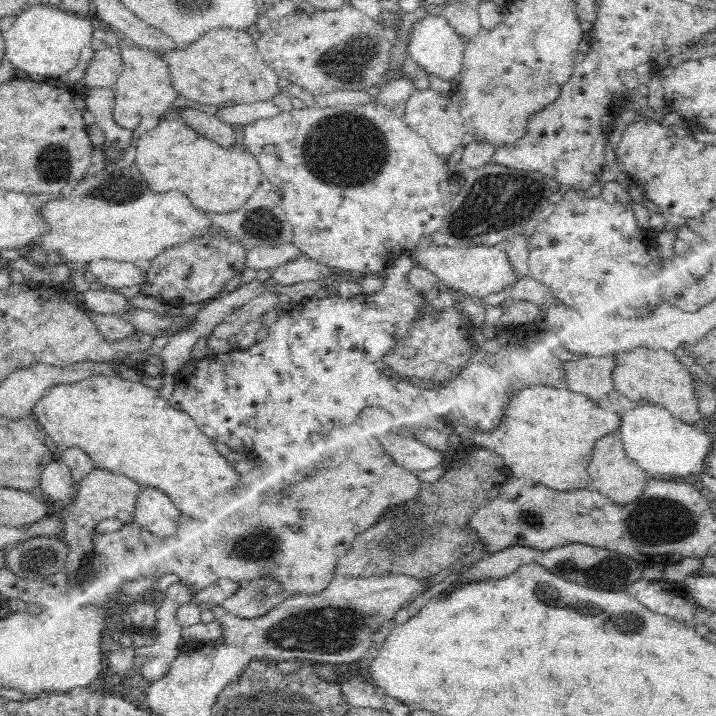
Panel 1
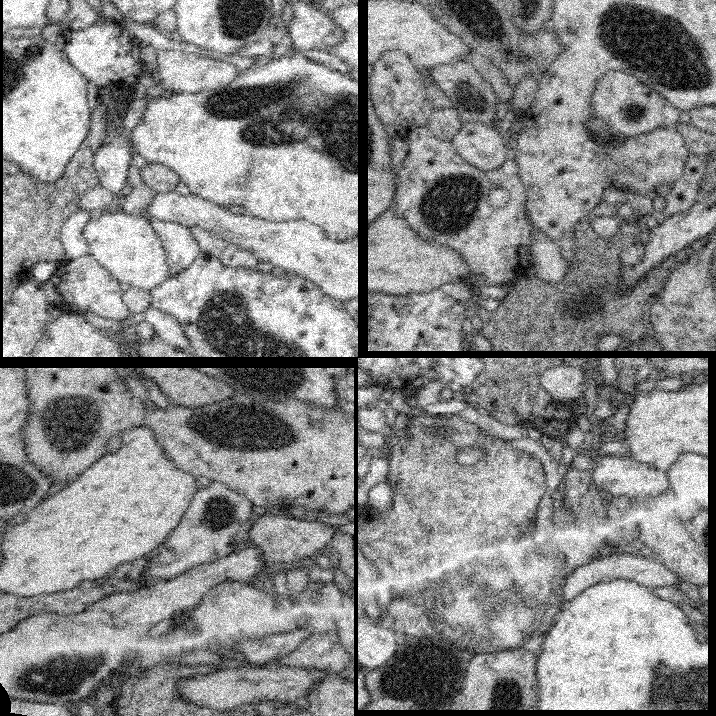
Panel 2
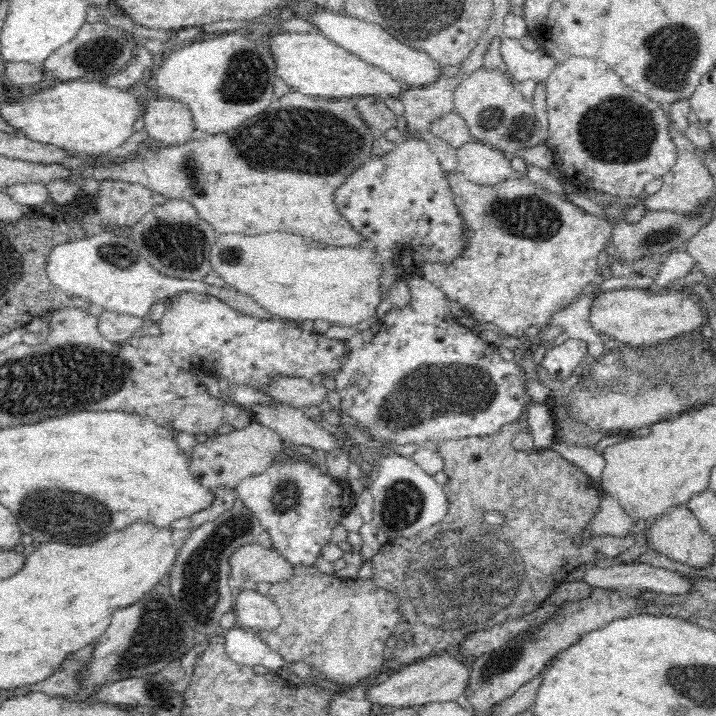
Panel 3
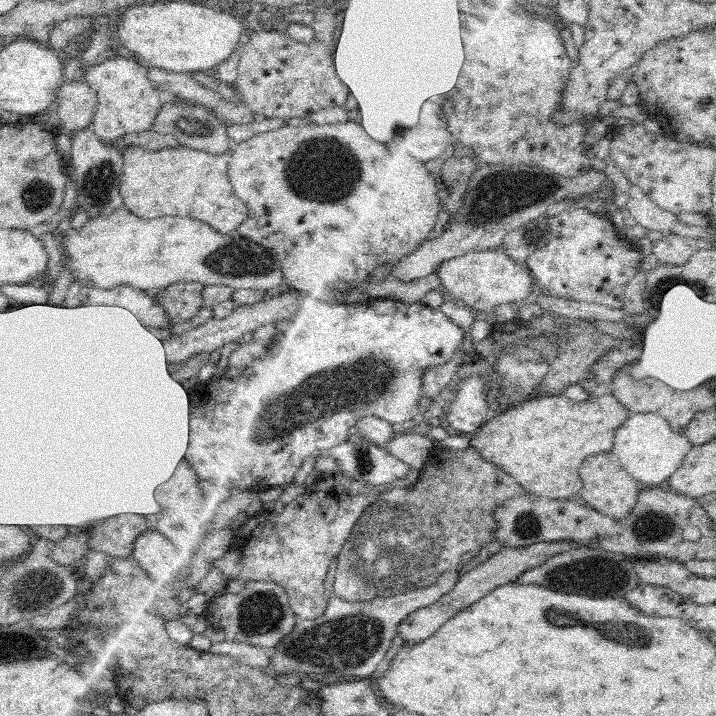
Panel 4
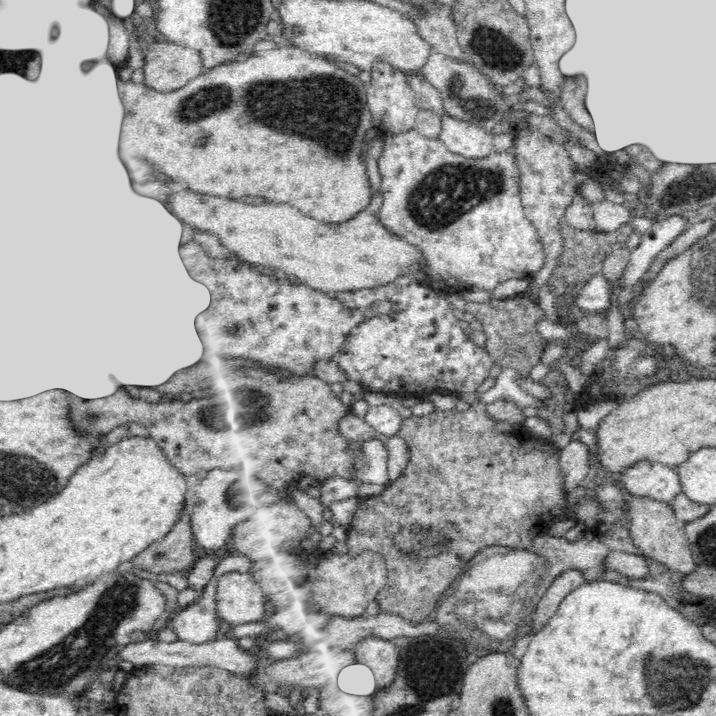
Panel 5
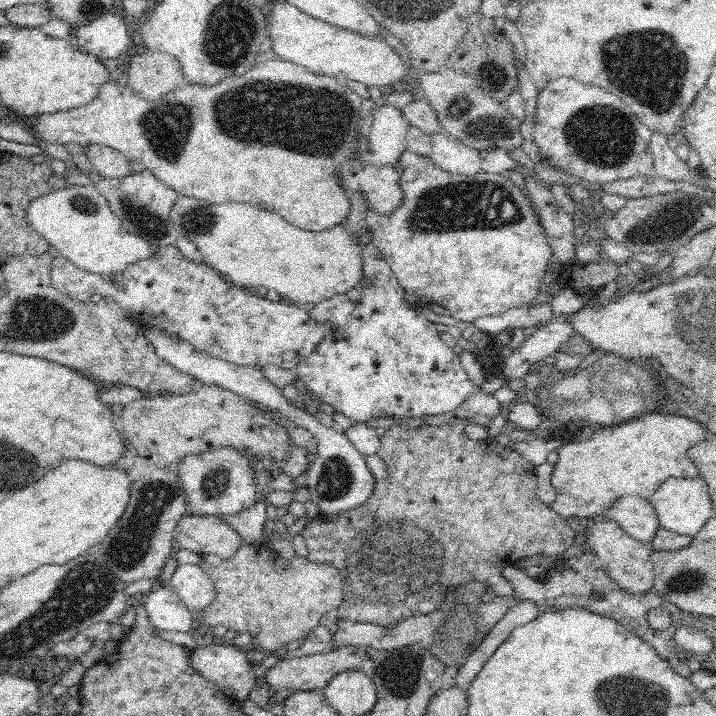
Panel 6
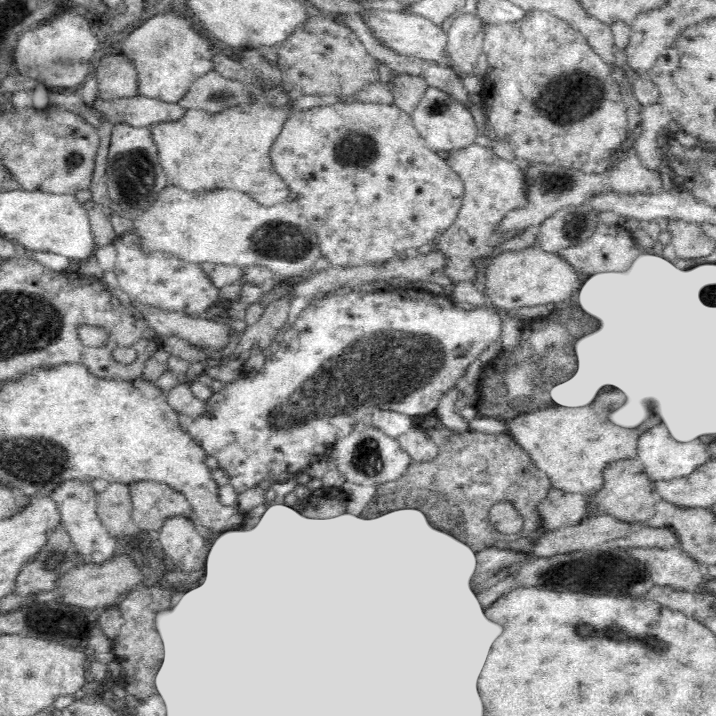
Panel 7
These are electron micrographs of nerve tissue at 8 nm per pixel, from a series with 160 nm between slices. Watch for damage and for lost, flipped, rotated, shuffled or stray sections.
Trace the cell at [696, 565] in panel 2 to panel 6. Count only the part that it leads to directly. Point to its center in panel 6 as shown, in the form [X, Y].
[628, 562]

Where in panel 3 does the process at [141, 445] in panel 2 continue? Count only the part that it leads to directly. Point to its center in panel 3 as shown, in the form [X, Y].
[21, 629]

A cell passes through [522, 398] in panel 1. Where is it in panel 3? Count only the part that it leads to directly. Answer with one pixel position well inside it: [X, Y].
[648, 477]

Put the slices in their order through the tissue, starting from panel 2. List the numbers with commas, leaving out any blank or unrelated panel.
2, 5, 6, 3, 7, 4, 1

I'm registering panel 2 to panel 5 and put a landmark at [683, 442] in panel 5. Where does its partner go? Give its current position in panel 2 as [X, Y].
[672, 441]

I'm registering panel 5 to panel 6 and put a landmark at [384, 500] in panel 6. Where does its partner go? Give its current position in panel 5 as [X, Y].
[407, 480]

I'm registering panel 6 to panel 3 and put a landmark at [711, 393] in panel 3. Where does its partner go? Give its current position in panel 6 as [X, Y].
[654, 401]

